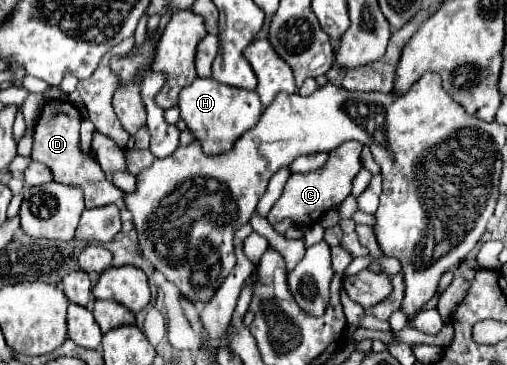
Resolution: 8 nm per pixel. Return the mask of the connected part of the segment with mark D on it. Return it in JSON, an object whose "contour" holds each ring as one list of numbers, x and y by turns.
{"contour":[[48,101,36,121,34,129,34,149,32,159,44,163,52,175,54,181,62,185,78,185,84,189,86,195,86,207,104,207,110,203,122,203,124,191,120,191,100,169,98,161,80,149,80,123,82,113,78,107,74,107,68,101]]}

